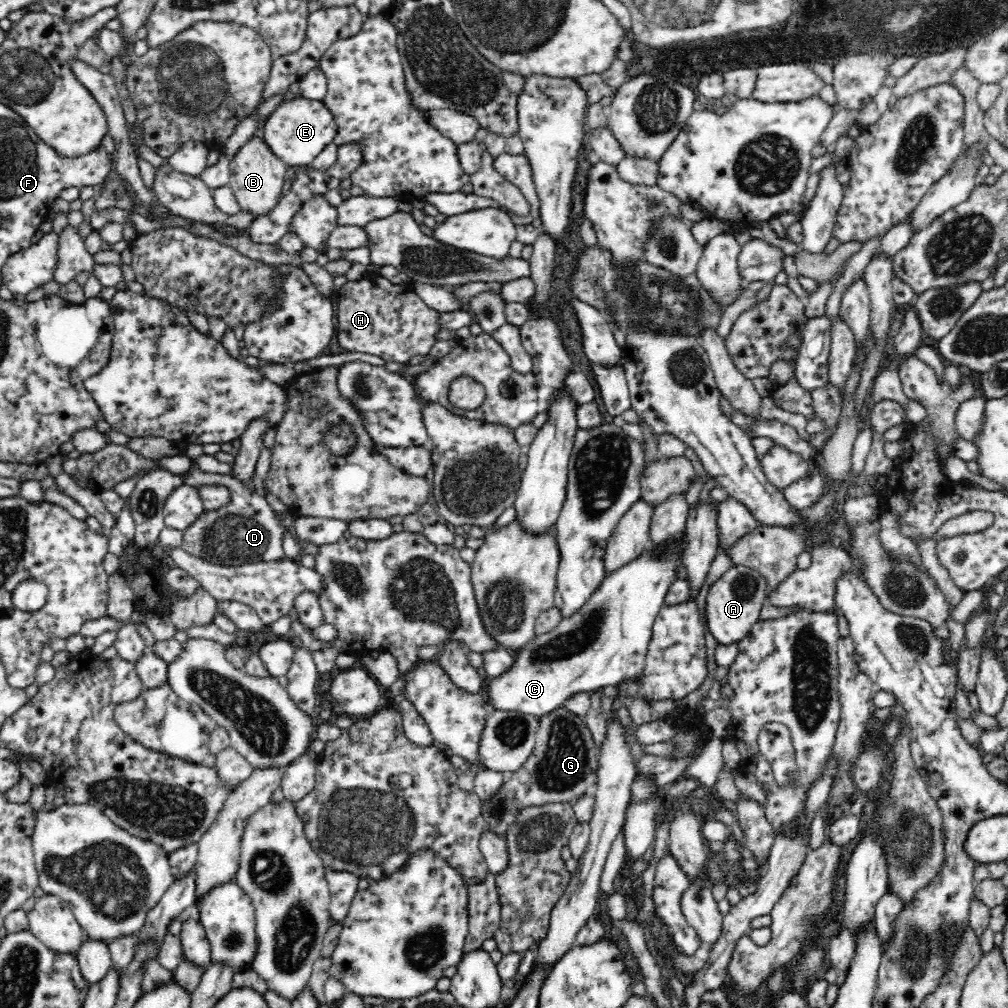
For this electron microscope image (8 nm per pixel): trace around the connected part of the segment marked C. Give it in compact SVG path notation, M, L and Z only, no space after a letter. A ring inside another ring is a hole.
M685 532L680 538L668 538L666 543L663 543L658 547L654 547L654 545L650 546L648 544L641 553L641 556L638 556L634 561L631 561L622 568L616 568L616 570L612 570L612 572L605 572L602 582L600 582L598 588L596 588L596 592L584 602L584 606L581 606L576 612L570 614L570 616L563 616L562 620L560 620L560 624L558 624L554 631L547 632L546 634L538 634L538 636L535 636L524 647L517 650L514 653L514 662L512 662L512 666L510 666L504 674L487 678L484 682L484 692L488 703L492 705L492 710L516 711L540 718L542 715L548 714L548 712L563 706L564 701L571 698L574 694L593 692L598 689L603 689L606 686L617 686L622 680L636 678L638 674L641 674L645 664L648 644L653 635L652 628L655 618L658 616L660 609L665 605L665 596L668 594L668 589L671 587L671 584L679 579L678 568L680 568L680 565L684 565L684 550L686 550Z

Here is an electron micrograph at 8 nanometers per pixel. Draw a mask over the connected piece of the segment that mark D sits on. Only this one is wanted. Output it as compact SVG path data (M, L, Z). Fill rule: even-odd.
M194 466L186 485L198 488L200 485L222 485L228 488L230 499L222 508L204 510L188 528L182 530L181 550L211 564L241 566L256 562L280 561L285 559L282 549L282 526L272 513L262 493L253 492L230 475L208 474Z

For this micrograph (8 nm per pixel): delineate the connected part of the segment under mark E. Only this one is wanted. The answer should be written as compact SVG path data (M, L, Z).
M299 96L282 101L275 108L265 122L263 139L270 150L288 166L305 166L333 142L337 132L338 125L323 101L308 100Z

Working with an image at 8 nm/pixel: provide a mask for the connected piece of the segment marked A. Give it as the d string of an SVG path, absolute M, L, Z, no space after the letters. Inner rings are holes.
M737 565L730 568L710 586L705 597L704 618L708 632L718 644L738 644L759 621L760 608L769 593L766 579L756 569Z

